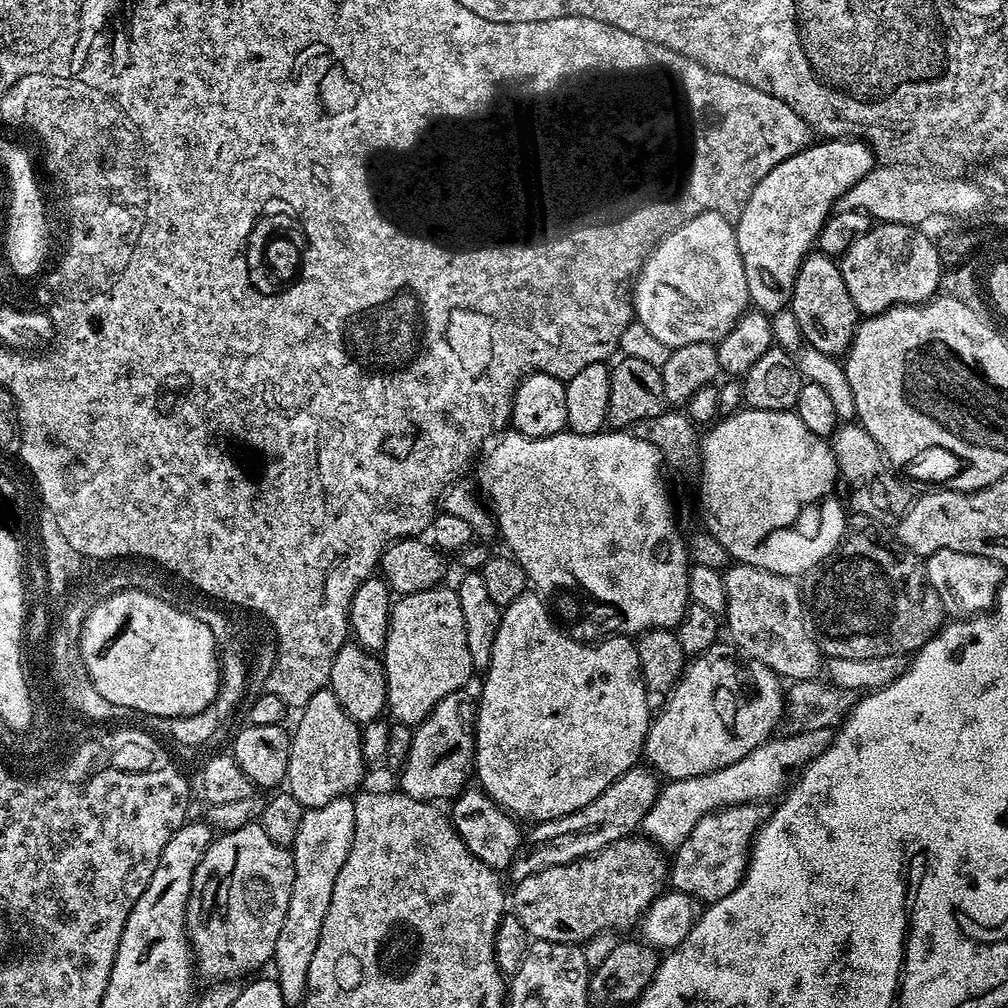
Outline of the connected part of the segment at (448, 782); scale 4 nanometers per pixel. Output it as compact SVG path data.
M461 690L442 698L436 709L422 723L415 725L410 754L399 769L399 791L405 792L410 798L429 802L441 802L444 799L447 801L459 796L469 783L476 758L478 704L466 693L467 691Z

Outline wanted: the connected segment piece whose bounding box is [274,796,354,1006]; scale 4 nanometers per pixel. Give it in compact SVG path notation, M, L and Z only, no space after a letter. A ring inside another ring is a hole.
M348 796L334 798L334 802L326 802L326 806L307 809L302 826L298 826L298 838L294 838L290 846L294 862L290 906L278 934L274 957L274 976L282 990L285 1005L299 1005L308 990L310 958L314 958L314 950L318 950L318 938L322 938L322 922L326 922L326 910L330 910L334 882L342 862L346 862L350 854L353 838L354 806Z

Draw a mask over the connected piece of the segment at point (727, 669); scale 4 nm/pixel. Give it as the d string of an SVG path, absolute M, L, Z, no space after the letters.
M718 642L714 646L710 646L710 650L706 650L702 655L695 657L695 659L685 667L683 676L677 680L675 688L668 693L666 699L663 701L663 704L665 703L664 709L662 709L657 716L655 713L654 719L649 723L648 737L644 739L643 759L647 761L665 781L671 782L673 780L694 778L695 776L705 776L707 772L717 772L726 766L730 766L734 762L738 762L742 758L746 758L746 754L750 754L758 746L766 743L767 740L773 739L774 733L777 731L777 729L775 730L776 723L779 722L780 716L782 720L782 717L785 715L786 692L783 687L780 689L779 683L781 684L781 681L775 672L770 671L765 664L759 664L757 660L742 658L741 653L737 651L731 643Z

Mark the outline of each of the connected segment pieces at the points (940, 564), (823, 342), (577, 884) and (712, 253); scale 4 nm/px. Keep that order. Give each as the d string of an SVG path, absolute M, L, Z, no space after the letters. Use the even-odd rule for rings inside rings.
M938 550L924 561L924 577L938 594L945 613L952 618L971 618L987 613L995 605L996 594L1005 583L1006 570L994 558L962 554L958 550Z
M810 254L802 262L796 275L790 305L797 319L803 343L827 356L843 357L856 336L858 313L846 290L840 265L833 257Z
M640 834L615 840L601 852L583 856L580 860L538 869L515 881L516 889L513 892L511 889L510 892L511 911L520 919L521 926L532 940L550 940L559 944L587 942L600 932L621 930L620 928L628 928L631 924L633 927L656 897L665 891L670 868L663 855L665 853L657 845Z
M717 212L698 214L681 228L675 228L668 233L648 255L634 284L632 307L635 319L641 324L655 326L658 342L662 342L669 350L684 347L688 343L715 345L750 308L746 274L736 241L736 229L732 222Z

